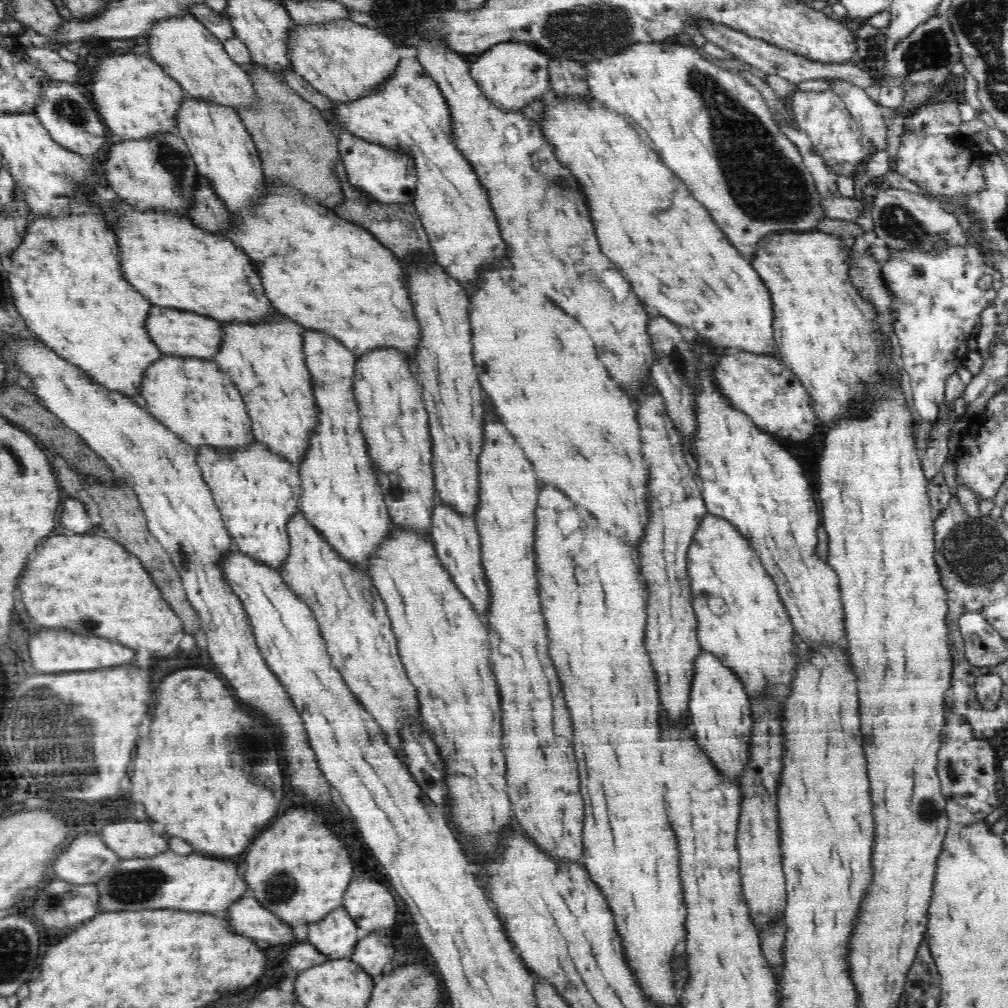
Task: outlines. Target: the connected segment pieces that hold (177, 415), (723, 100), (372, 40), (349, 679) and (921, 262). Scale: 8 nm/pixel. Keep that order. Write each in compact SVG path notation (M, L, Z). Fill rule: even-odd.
M168 360L160 366L158 378L144 382L146 390L143 400L156 414L158 420L174 434L180 434L180 440L190 446L212 446L217 450L246 450L256 444L254 428L246 401L238 392L236 384L226 376L218 364L206 364L202 360Z
M663 42L634 44L612 58L588 62L585 69L594 102L629 124L640 142L688 186L692 196L712 214L714 222L748 260L756 258L762 240L770 234L818 231L828 218L825 198L818 192L798 147L780 130L776 113L770 110L760 90L736 72L707 61L693 47Z
M334 22L328 26L296 26L292 40L292 59L299 76L304 77L320 94L339 104L358 102L374 96L388 84L403 58L398 44L375 28L350 22Z
M302 512L288 524L288 534L290 556L280 573L283 582L310 607L331 663L342 674L354 698L380 726L400 762L408 762L404 730L422 724L420 700L400 660L398 639L383 598L371 576L343 562L322 535L307 523Z
M974 244L966 245L950 245L942 249L914 249L914 248L902 248L893 249L892 247L886 245L886 250L888 250L888 258L884 260L884 264L880 265L880 273L882 277L882 284L886 287L887 292L889 292L890 304L889 304L889 314L891 314L891 326L892 337L896 340L897 354L900 357L900 362L902 362L902 368L906 371L906 374L910 377L910 400L912 403L912 408L915 413L915 420L921 421L922 419L928 419L928 421L933 421L936 416L939 415L938 404L945 401L944 398L944 386L946 386L946 380L948 376L952 376L956 372L956 368L964 365L965 359L967 357L967 352L969 351L967 342L972 334L972 330L976 325L976 320L979 318L980 314L988 308L988 306L994 306L993 301L996 299L997 292L1003 285L1003 280L1001 272L994 268L992 265L988 265L986 262L985 252L979 249ZM990 275L993 276L993 286L989 289L984 289L978 285L978 280L982 276Z

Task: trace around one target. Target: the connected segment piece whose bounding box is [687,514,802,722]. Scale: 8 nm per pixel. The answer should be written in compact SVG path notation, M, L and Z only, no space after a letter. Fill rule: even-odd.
M708 514L704 519L704 522L700 524L700 528L698 528L698 532L696 532L694 536L694 540L692 540L692 544L690 544L690 548L687 554L688 564L687 564L687 573L689 574L689 580L691 580L690 584L690 592L691 592L691 602L693 604L693 609L698 619L698 630L697 637L700 641L701 650L707 652L707 654L712 655L716 660L719 660L726 668L729 668L738 681L742 682L742 687L744 687L744 691L748 695L748 698L751 703L764 703L768 701L768 703L772 703L772 705L776 704L776 709L778 712L778 716L780 716L780 720L782 722L786 722L786 718L784 718L784 714L786 714L786 710L788 710L790 696L792 696L792 682L794 682L794 678L796 678L798 673L798 668L800 668L800 664L802 664L802 658L800 657L800 648L798 648L798 644L794 642L794 638L796 638L796 631L791 621L790 615L786 610L786 605L784 601L782 601L782 597L780 597L780 593L778 592L778 585L774 582L773 577L770 576L770 573L764 568L758 553L754 552L754 549L750 546L750 543L742 534L737 531L737 528L734 528L730 522L724 520L722 518L718 518L712 514ZM712 597L722 597L726 604L729 607L729 610L723 616L714 615L710 609L708 609L707 602Z

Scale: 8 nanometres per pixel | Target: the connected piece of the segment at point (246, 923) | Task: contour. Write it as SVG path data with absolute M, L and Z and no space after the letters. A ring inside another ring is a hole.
M240 898L226 908L226 922L230 932L244 938L266 940L268 944L282 944L288 940L288 928L278 924L254 898Z

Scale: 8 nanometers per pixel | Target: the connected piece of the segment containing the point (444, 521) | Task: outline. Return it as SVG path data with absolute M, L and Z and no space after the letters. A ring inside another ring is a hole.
M437 500L434 518L432 518L432 534L430 542L435 548L435 553L451 576L452 582L458 587L458 590L464 595L466 600L470 601L475 614L488 627L488 616L490 616L490 604L492 604L492 591L486 578L486 571L482 564L482 539L478 532L477 524L474 520L463 518L455 514L445 504Z

